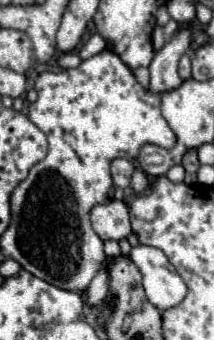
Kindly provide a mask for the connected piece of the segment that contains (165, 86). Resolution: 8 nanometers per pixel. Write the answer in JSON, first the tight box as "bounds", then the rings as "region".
{"bounds":[149,27,191,93],"region":[[[183,27],[169,43],[165,43],[159,51],[155,51],[155,57],[149,65],[151,91],[159,91],[159,93],[173,91],[183,83],[183,79],[177,73],[177,63],[181,55],[189,49],[189,45],[191,45],[191,29]]]}

